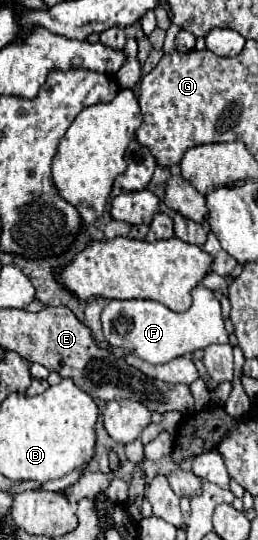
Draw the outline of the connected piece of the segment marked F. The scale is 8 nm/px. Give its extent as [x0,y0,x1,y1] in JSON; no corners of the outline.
[101,283,227,363]

